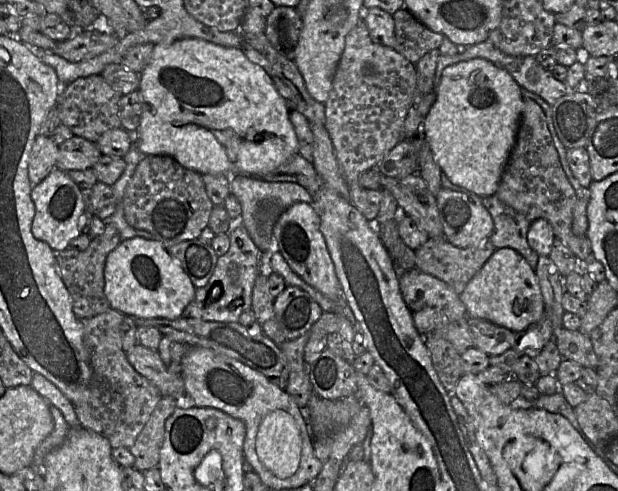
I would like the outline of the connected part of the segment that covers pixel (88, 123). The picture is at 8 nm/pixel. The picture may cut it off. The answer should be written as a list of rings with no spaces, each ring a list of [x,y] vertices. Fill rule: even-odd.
[[[101,75],[78,78],[62,86],[57,102],[60,121],[75,136],[96,143],[105,132],[121,127],[119,100],[122,94],[114,90]]]

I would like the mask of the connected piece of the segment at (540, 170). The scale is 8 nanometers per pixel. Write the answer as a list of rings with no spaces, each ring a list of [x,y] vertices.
[[[524,99],[516,143],[495,195],[523,214],[530,222],[539,218],[546,219],[552,226],[556,238],[559,238],[580,262],[584,262],[587,256],[593,253],[588,238],[577,236],[572,231],[573,212],[578,199],[576,191],[563,170],[545,114],[531,99]]]

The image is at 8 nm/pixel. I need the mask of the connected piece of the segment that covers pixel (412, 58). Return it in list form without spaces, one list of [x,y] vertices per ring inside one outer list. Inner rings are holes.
[[[406,8],[397,10],[392,16],[396,38],[394,49],[413,64],[427,52],[438,49],[446,38],[431,31]]]

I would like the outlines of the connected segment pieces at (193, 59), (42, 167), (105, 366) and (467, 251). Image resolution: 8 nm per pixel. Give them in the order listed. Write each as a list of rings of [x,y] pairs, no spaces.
[[[183,38],[169,45],[155,45],[148,64],[140,73],[138,91],[142,100],[140,125],[137,135],[138,149],[147,155],[166,155],[175,159],[183,167],[195,172],[211,175],[249,175],[264,176],[287,162],[298,153],[298,139],[289,120],[289,110],[284,99],[276,91],[271,77],[259,65],[251,62],[236,47],[225,47],[199,38]]]
[[[38,135],[28,161],[28,178],[32,186],[39,184],[52,170],[58,157],[59,146],[50,137]]]
[[[110,309],[91,318],[80,319],[88,351],[92,380],[89,398],[73,403],[81,427],[105,437],[112,448],[130,448],[163,397],[160,390],[139,374],[122,349],[119,328],[126,315]]]
[[[429,237],[415,250],[415,268],[444,281],[460,295],[495,250],[490,240],[476,248],[458,248],[444,237]]]

